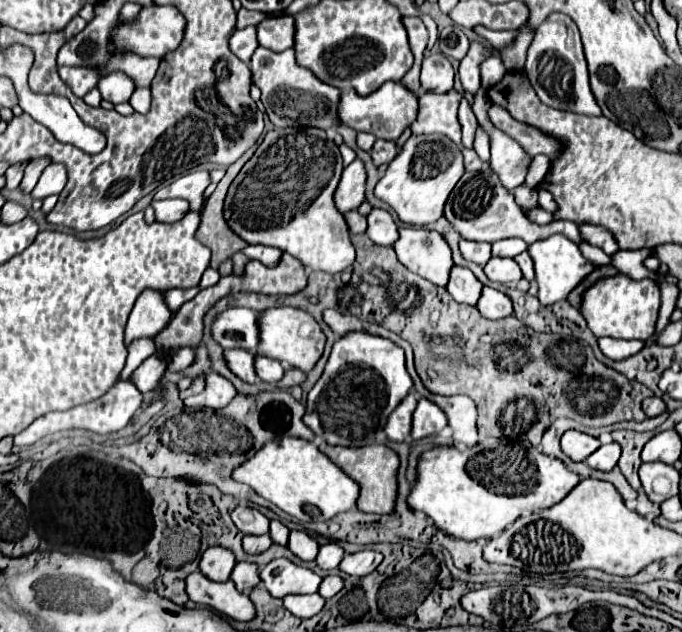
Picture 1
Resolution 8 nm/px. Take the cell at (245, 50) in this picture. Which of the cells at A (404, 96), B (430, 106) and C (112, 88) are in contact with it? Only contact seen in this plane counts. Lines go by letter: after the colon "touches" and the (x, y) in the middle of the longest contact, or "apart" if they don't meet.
A: apart
B: apart
C: apart

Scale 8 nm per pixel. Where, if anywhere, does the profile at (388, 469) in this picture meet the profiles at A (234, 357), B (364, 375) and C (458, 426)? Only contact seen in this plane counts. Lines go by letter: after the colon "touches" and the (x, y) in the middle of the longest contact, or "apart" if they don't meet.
A: apart
B: touches (347, 446)
C: apart

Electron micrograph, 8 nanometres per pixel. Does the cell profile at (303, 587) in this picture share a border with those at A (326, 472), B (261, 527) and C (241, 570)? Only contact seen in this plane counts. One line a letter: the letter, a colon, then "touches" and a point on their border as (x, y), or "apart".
A: apart
B: apart
C: touches (258, 577)

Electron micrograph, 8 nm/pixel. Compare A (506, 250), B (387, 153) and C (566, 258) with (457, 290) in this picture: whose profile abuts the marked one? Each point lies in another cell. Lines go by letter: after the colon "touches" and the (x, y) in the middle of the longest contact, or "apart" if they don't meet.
A: apart
B: apart
C: apart

